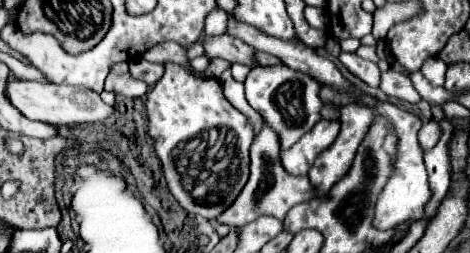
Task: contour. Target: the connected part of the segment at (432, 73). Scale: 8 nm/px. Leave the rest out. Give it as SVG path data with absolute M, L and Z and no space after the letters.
M431 58L419 68L421 74L434 86L442 87L445 82L445 70L447 64L441 58Z

